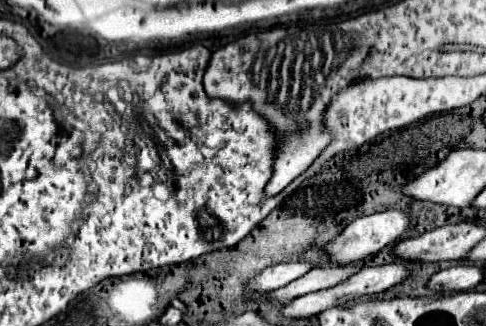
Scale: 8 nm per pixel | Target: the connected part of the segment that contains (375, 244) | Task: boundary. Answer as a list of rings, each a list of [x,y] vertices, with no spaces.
[[[396,209],[374,213],[374,215],[368,215],[368,217],[358,217],[338,237],[334,237],[332,241],[324,243],[322,245],[322,253],[328,257],[328,261],[332,265],[350,265],[350,263],[356,263],[356,261],[366,259],[368,255],[378,253],[386,245],[396,243],[400,239],[400,235],[408,227],[410,227],[410,217],[406,213],[396,211]]]

